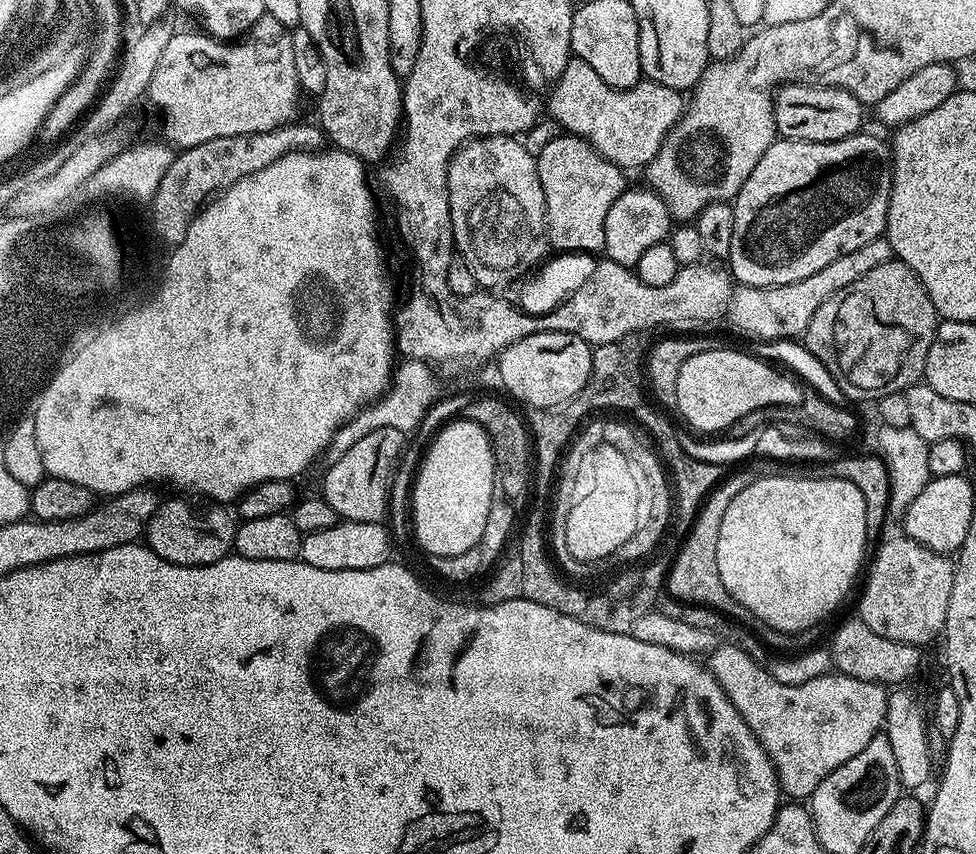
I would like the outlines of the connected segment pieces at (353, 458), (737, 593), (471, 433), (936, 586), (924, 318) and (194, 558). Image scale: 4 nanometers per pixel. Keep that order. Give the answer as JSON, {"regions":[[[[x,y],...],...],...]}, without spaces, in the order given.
{"regions":[[[[393,428],[374,430],[366,438],[358,438],[342,458],[331,461],[324,476],[322,495],[334,506],[341,521],[381,523],[389,515],[389,496],[393,476],[406,448],[405,433]]],[[[761,475],[750,486],[730,502],[730,511],[726,518],[722,518],[722,526],[718,530],[718,574],[722,580],[722,586],[732,596],[737,605],[740,604],[756,620],[761,620],[768,628],[776,632],[804,632],[807,628],[815,626],[819,620],[824,620],[844,599],[860,572],[860,563],[864,560],[864,547],[869,547],[870,542],[866,538],[866,502],[862,498],[862,490],[854,486],[852,482],[845,480],[803,480],[803,475],[795,476],[765,476]]],[[[456,418],[435,433],[415,473],[410,497],[414,538],[416,534],[417,542],[429,557],[460,555],[482,538],[495,480],[496,460],[492,441],[482,426],[472,420]]],[[[903,534],[897,536],[897,540],[885,539],[879,545],[860,596],[858,619],[870,626],[874,634],[882,634],[882,638],[924,646],[944,627],[956,566],[945,553],[909,540]]],[[[893,258],[874,266],[872,270],[866,270],[866,274],[850,282],[850,286],[826,298],[826,302],[814,310],[802,343],[810,354],[822,362],[849,401],[875,402],[891,392],[903,393],[921,379],[928,346],[936,337],[937,323],[938,313],[934,302],[920,284],[914,270]]],[[[165,499],[146,523],[146,544],[154,554],[178,566],[210,566],[233,551],[238,520],[224,506],[208,506],[205,512],[195,512],[188,504],[176,504]]]]}

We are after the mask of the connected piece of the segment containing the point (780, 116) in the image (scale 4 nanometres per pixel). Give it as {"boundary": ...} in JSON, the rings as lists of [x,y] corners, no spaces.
{"boundary":[[[793,84],[779,93],[775,105],[777,133],[785,140],[802,142],[834,142],[855,136],[861,131],[860,123],[863,122],[866,112],[865,105],[858,98],[835,86],[818,88]]]}

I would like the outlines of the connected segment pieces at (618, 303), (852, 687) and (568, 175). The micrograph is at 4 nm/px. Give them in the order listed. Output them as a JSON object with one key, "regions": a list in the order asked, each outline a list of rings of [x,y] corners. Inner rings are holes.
{"regions":[[[[607,258],[601,259],[590,278],[582,284],[582,287],[590,288],[588,296],[584,296],[586,298],[584,304],[582,300],[578,302],[575,298],[574,302],[570,302],[572,308],[557,303],[555,307],[558,309],[558,316],[556,318],[552,316],[552,326],[558,326],[558,332],[576,336],[576,330],[582,330],[582,314],[584,314],[586,326],[584,332],[577,337],[584,340],[590,336],[590,345],[595,346],[617,343],[631,332],[643,333],[644,328],[660,328],[663,324],[684,324],[687,320],[700,320],[707,312],[714,316],[719,310],[721,313],[730,284],[729,273],[721,268],[711,268],[708,262],[689,264],[681,267],[674,282],[666,286],[646,286],[646,282],[639,280],[633,269]],[[580,306],[586,306],[586,310],[582,312]]],[[[735,644],[717,646],[708,657],[706,664],[713,678],[758,744],[760,740],[765,754],[772,759],[776,767],[774,775],[788,798],[811,797],[826,774],[854,758],[854,754],[881,731],[888,692],[870,680],[825,674],[802,685],[782,685],[774,680],[761,661],[752,660]]],[[[558,134],[536,157],[542,190],[546,194],[546,222],[548,243],[561,253],[582,252],[596,254],[606,242],[606,214],[610,206],[625,191],[625,173],[618,165],[612,164],[578,136]]]]}

